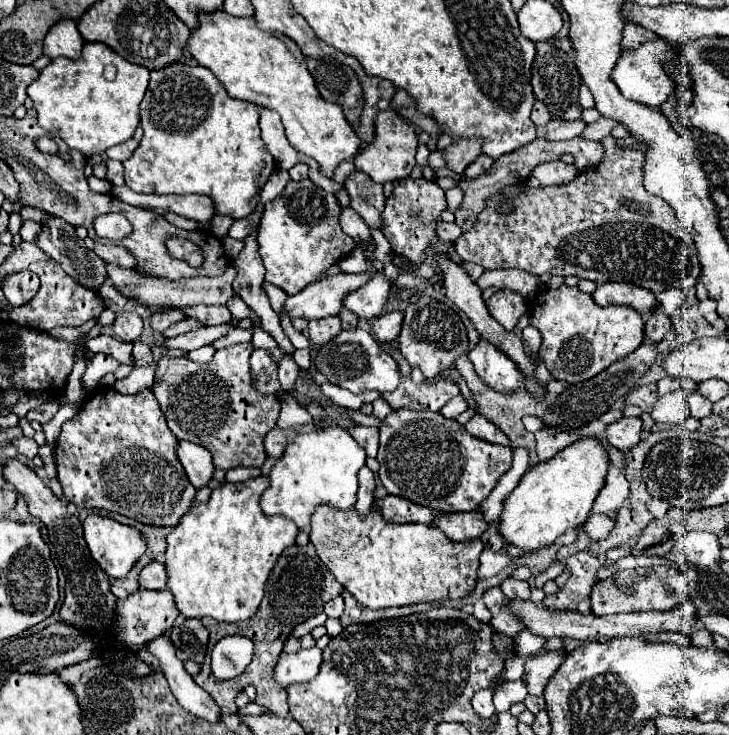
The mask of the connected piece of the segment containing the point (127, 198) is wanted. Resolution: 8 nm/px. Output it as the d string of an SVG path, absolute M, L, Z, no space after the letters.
M119 186L113 188L113 196L117 196L119 200L137 206L137 208L145 208L151 212L159 212L159 214L179 214L183 218L191 218L201 222L203 228L209 228L209 222L213 218L213 202L209 202L209 198L199 196L199 194L187 194L187 196L179 196L179 194L137 194L133 190L129 190L127 186Z

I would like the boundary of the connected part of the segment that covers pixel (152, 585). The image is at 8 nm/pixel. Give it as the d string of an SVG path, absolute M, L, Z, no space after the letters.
M149 562L139 574L139 586L147 590L165 588L165 566L161 562Z

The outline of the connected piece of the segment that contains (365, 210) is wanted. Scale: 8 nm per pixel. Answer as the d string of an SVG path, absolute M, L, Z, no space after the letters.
M359 170L349 174L343 186L351 198L351 208L361 214L365 224L371 228L381 228L381 210L385 206L383 186L375 184L369 176L365 176L365 172Z

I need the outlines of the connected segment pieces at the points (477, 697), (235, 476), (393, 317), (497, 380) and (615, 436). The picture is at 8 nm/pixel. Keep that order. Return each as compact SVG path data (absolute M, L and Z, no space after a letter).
M491 688L482 689L477 691L471 700L474 710L482 718L490 718L496 713L494 704L492 702L493 693L494 690Z
M233 468L227 472L227 482L245 482L257 476L261 476L259 468Z
M399 310L387 312L387 314L379 316L377 322L373 324L375 338L381 340L381 342L393 342L393 340L397 340L397 336L401 332L401 324L403 324L403 312L399 312Z
M479 340L479 344L469 352L469 360L473 362L475 372L487 386L503 394L511 394L523 388L521 372L517 372L517 364L495 344L487 340Z
M621 418L605 428L607 442L619 450L629 450L641 440L641 418Z

